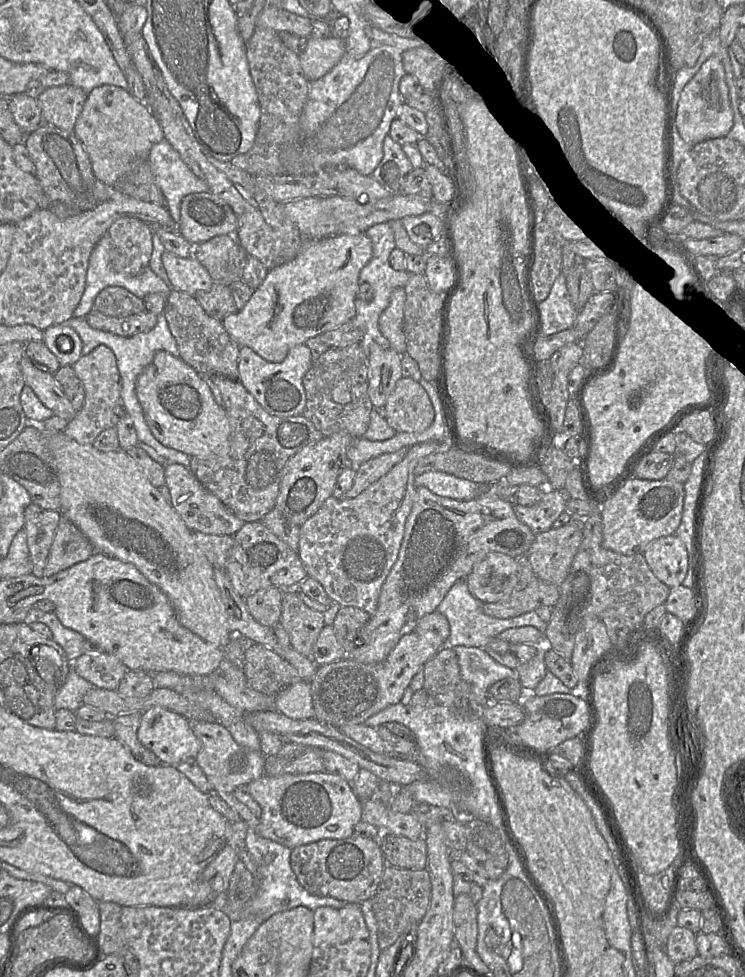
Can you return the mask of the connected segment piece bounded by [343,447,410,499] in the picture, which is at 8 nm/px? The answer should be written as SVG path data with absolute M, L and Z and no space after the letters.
M404 447L393 453L386 453L370 459L360 465L356 471L353 486L344 493L344 499L352 499L361 494L370 485L386 475L396 464L403 460L410 447Z

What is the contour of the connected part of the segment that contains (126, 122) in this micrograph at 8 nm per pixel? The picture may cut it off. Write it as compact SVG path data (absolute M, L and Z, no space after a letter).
M114 85L91 90L73 129L92 163L95 177L115 186L141 162L147 160L153 145L165 139L162 128L148 106Z

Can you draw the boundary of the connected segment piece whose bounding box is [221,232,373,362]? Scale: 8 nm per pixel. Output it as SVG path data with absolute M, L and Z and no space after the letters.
M364 232L304 239L298 255L270 269L245 306L221 322L240 346L250 347L266 361L281 362L294 346L355 317L359 273L372 253L372 242Z

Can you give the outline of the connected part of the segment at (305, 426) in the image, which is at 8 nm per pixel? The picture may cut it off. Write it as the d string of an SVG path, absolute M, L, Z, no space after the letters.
M222 376L207 378L221 392L230 436L215 455L191 457L189 469L237 518L244 523L259 521L276 505L287 461L303 447L325 436L303 415L278 417L269 414L238 380Z

